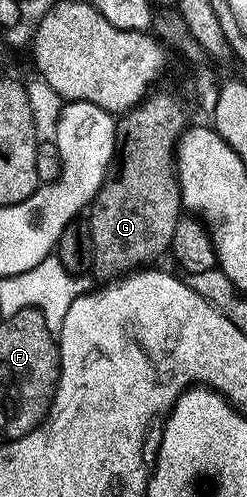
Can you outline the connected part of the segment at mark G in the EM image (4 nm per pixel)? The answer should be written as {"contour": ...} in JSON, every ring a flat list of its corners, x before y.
{"contour":[[134,108,128,112,123,112,117,117,114,125,114,153,110,159,110,165,106,171,106,177,102,180,100,190,94,196,94,199,90,201,88,205,88,223,92,230,92,250,94,251,94,267,92,269,93,275,98,275,102,282,113,282,121,277,130,275,131,272,136,272,145,269,153,262,157,256,166,256,170,250,170,243,172,242,172,234,176,230,176,222,184,214,182,207,182,195,180,194,180,186,178,185,178,166,176,163,176,153,178,150,178,144,172,144,168,142,168,132,154,132,154,126,134,126,132,120,132,114,136,114]]}

